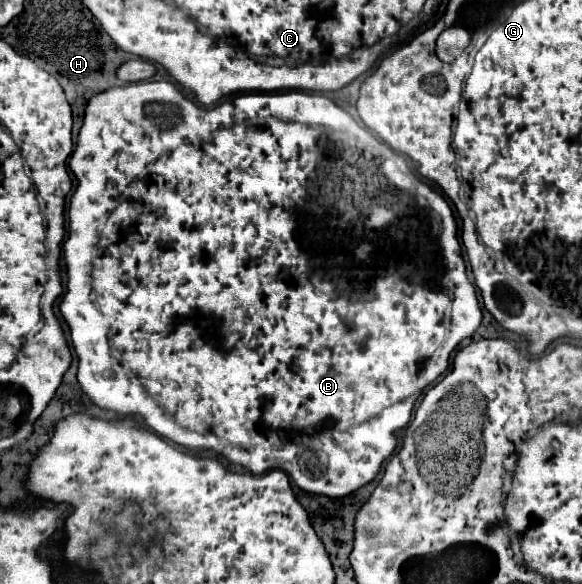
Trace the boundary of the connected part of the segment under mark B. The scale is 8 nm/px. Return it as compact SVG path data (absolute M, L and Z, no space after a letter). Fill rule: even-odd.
M167 80L128 83L95 94L87 104L77 146L69 158L77 188L69 206L69 238L63 244L67 292L59 306L79 356L77 380L83 392L93 402L95 394L99 394L99 402L95 404L101 408L123 416L141 416L151 430L185 448L213 450L253 474L279 468L305 492L343 498L371 482L377 476L381 462L393 454L397 432L407 426L415 400L447 370L449 356L459 342L469 338L481 324L481 308L475 296L475 286L465 272L461 244L457 240L457 224L449 204L409 170L405 158L387 156L395 152L383 145L385 143L381 144L368 129L361 128L331 98L321 94L241 94L211 108L195 104L177 84ZM291 118L307 118L307 124L291 122ZM351 166L363 166L363 192L355 192L347 186ZM125 202L127 210L119 206ZM117 208L119 216L109 220L109 214ZM227 444L247 450L227 450Z

